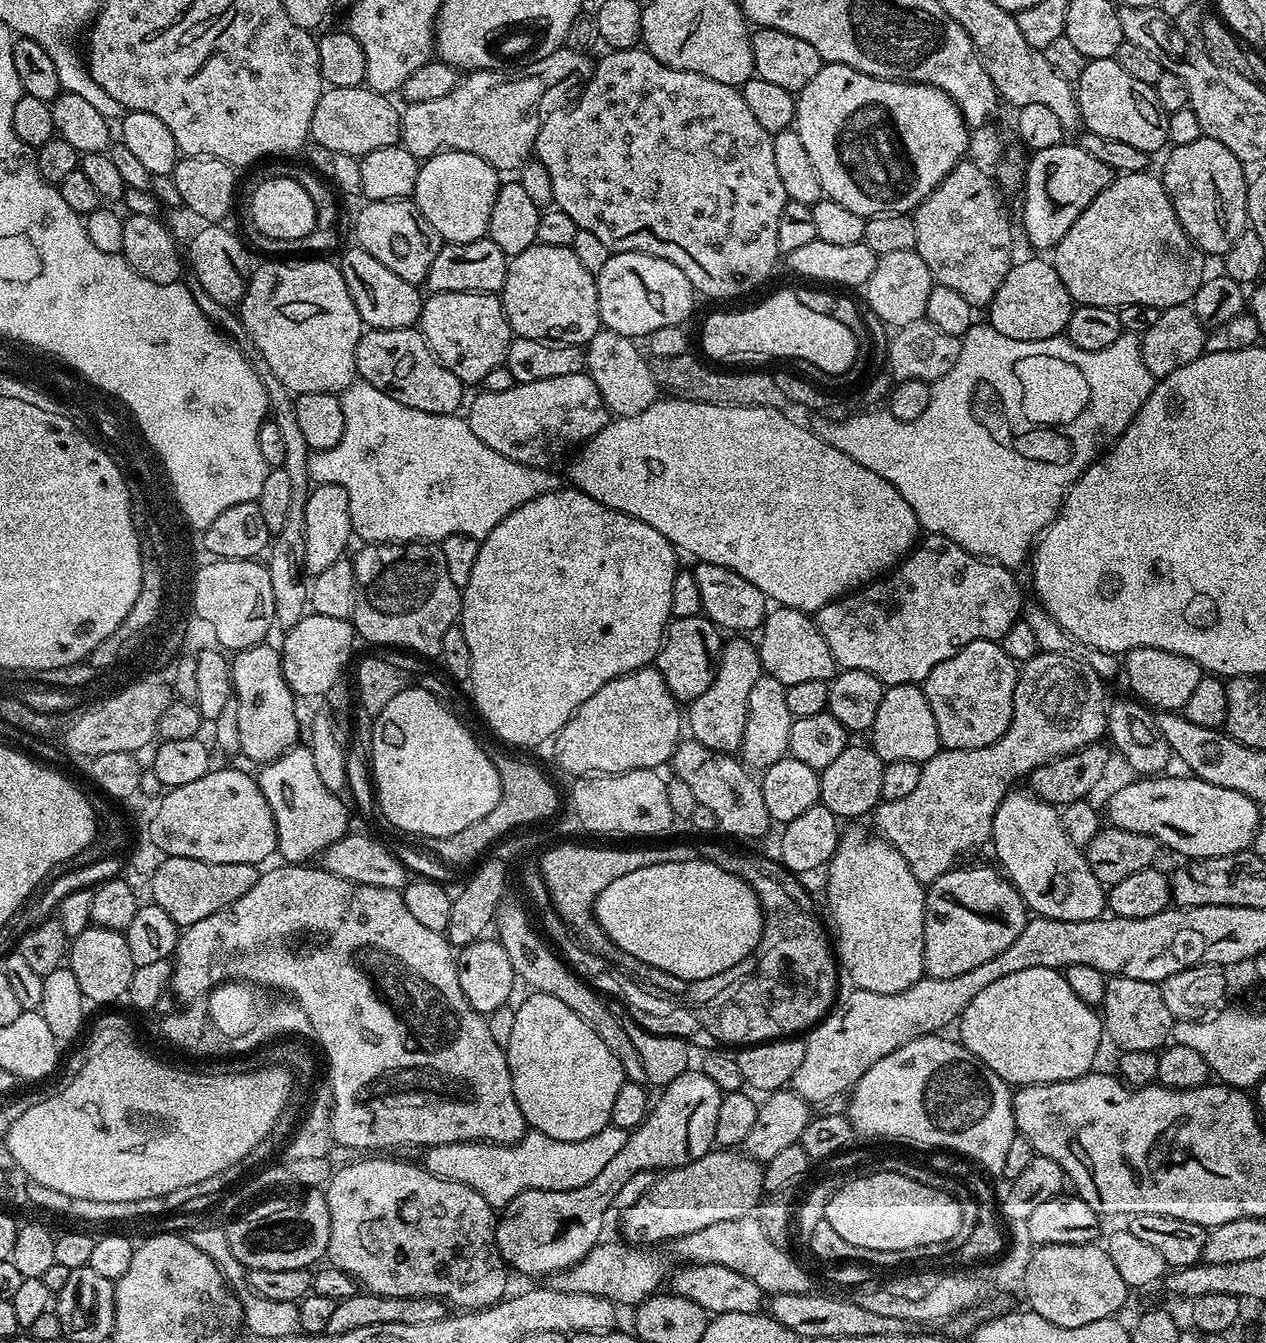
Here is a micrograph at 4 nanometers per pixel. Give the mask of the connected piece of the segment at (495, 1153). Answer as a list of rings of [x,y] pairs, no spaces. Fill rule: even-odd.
[[[609,1126],[590,1138],[582,1138],[582,1142],[558,1142],[554,1138],[546,1138],[546,1134],[528,1130],[517,1144],[490,1144],[479,1140],[439,1144],[425,1151],[422,1166],[430,1174],[450,1182],[462,1182],[462,1186],[470,1186],[470,1190],[478,1190],[478,1194],[490,1202],[492,1209],[503,1210],[514,1197],[526,1190],[565,1192],[586,1186],[586,1182],[594,1182],[606,1167],[606,1162],[622,1150],[628,1137],[625,1129]]]

